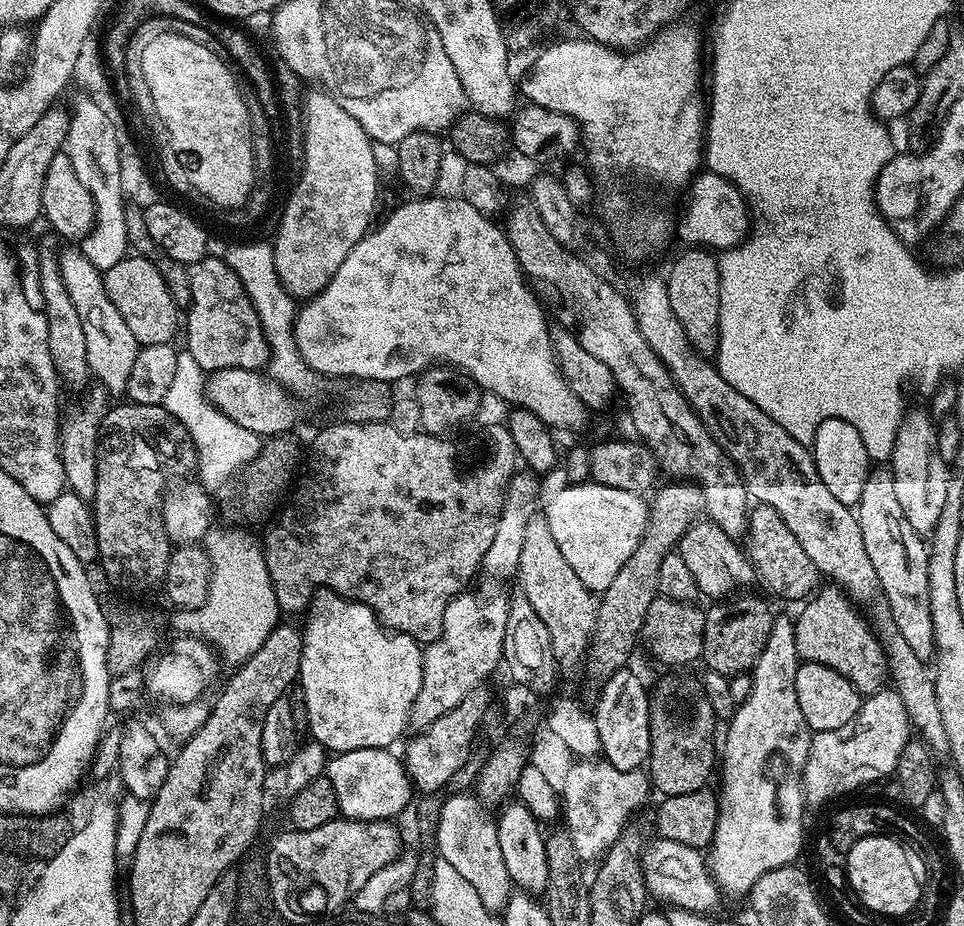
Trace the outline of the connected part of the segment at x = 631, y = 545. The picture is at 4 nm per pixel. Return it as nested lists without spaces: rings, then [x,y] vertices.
[[[593,482],[568,484],[563,486],[548,500],[542,509],[546,526],[562,550],[562,558],[570,562],[574,574],[582,578],[588,591],[603,594],[614,582],[614,574],[634,554],[640,545],[642,535],[642,500],[634,492],[615,489],[614,486],[600,485]]]

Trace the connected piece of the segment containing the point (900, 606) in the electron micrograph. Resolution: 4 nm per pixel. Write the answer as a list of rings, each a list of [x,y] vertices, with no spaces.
[[[873,471],[862,486],[860,503],[855,509],[856,520],[862,530],[862,542],[866,545],[866,558],[870,558],[880,579],[884,596],[888,599],[890,614],[898,622],[898,630],[914,654],[926,662],[933,659],[934,624],[930,622],[928,601],[928,549],[922,536],[915,532],[906,520],[902,507],[894,494],[891,471]]]

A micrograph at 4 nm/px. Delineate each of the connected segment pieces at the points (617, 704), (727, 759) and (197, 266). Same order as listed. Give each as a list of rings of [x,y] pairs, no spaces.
[[[631,667],[620,668],[599,689],[594,719],[597,724],[600,752],[603,759],[618,770],[639,769],[651,754],[650,714],[648,713],[649,689],[631,672]]]
[[[773,619],[762,654],[750,669],[750,683],[744,703],[727,721],[728,733],[722,742],[722,758],[718,764],[718,811],[712,842],[706,852],[707,866],[725,897],[748,894],[760,875],[774,868],[791,865],[804,844],[804,762],[808,757],[810,729],[798,706],[794,686],[802,661],[796,655],[796,630],[791,619]]]
[[[206,254],[198,262],[187,265],[188,277],[190,278],[190,298],[191,302],[188,303],[186,309],[186,315],[188,315],[188,321],[183,321],[182,324],[182,336],[184,332],[184,340],[188,345],[186,345],[186,351],[188,355],[194,358],[194,362],[198,362],[201,373],[207,374],[210,372],[217,372],[218,370],[224,370],[226,368],[241,368],[242,370],[250,370],[251,372],[263,369],[265,365],[269,363],[269,346],[267,340],[264,337],[262,326],[259,324],[258,314],[255,313],[255,308],[251,304],[250,298],[247,296],[246,290],[243,288],[242,282],[239,281],[238,274],[235,270],[227,264],[224,258],[212,256],[213,254]]]

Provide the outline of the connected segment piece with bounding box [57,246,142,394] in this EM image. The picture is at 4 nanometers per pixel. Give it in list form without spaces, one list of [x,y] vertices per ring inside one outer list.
[[[79,247],[65,248],[68,249],[64,253],[61,251],[58,256],[58,270],[61,271],[62,283],[78,312],[78,319],[82,322],[83,336],[86,337],[86,362],[89,364],[91,379],[108,394],[127,393],[130,370],[142,346],[127,328],[122,314],[118,314],[114,302],[110,302],[110,294],[106,294],[101,272],[91,265]]]

